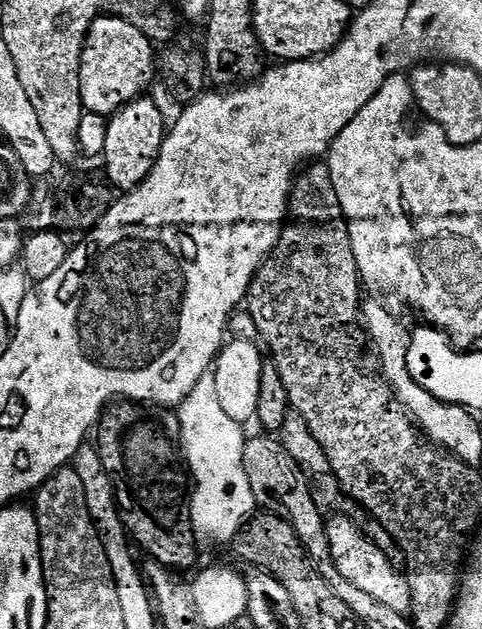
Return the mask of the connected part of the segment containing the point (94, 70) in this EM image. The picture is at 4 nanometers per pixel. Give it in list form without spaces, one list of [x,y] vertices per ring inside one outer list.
[[[100,16],[86,33],[80,60],[82,109],[94,116],[113,116],[129,102],[143,97],[154,82],[155,43],[123,18]]]

